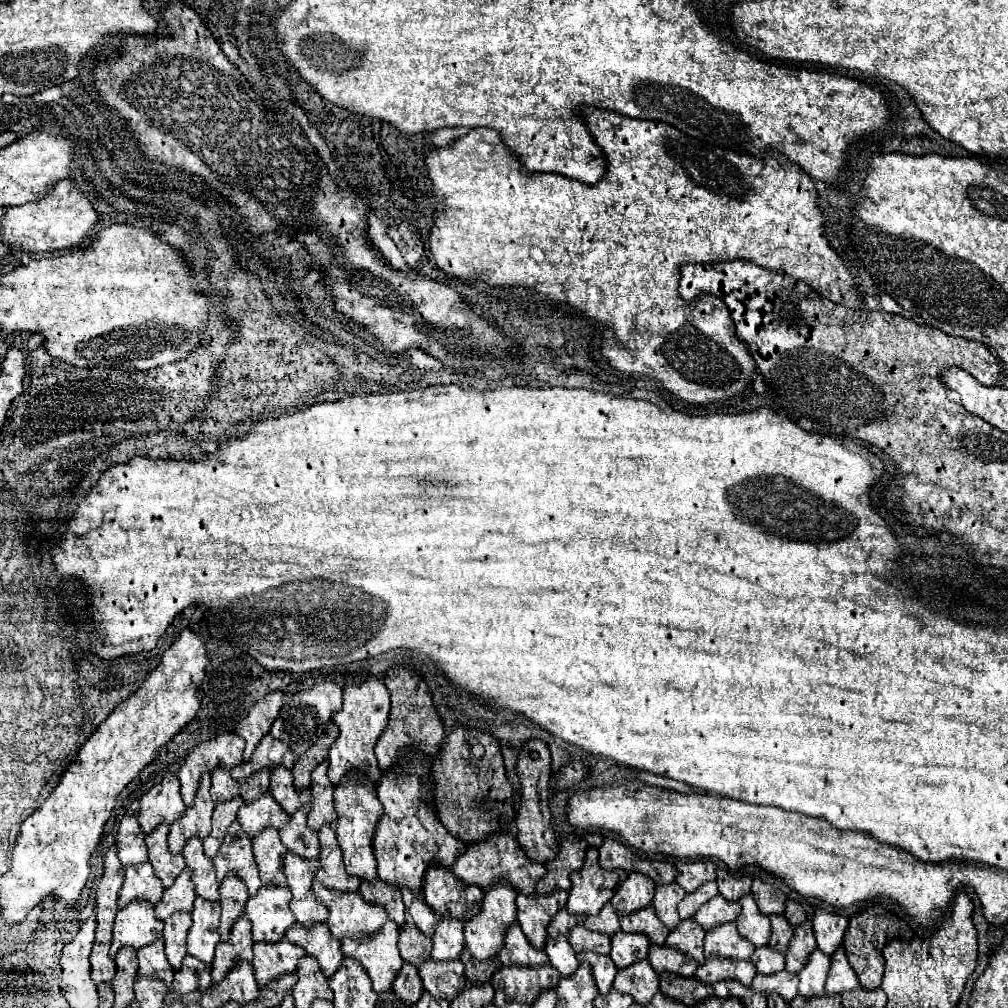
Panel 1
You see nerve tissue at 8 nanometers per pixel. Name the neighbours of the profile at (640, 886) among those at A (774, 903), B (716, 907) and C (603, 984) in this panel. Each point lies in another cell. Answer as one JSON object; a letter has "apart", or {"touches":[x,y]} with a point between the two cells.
{"A":"apart","B":"apart","C":"apart"}

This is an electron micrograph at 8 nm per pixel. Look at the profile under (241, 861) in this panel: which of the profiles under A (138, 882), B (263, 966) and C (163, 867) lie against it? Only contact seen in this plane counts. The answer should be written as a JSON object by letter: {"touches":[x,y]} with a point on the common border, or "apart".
{"A":"apart","B":"apart","C":"apart"}

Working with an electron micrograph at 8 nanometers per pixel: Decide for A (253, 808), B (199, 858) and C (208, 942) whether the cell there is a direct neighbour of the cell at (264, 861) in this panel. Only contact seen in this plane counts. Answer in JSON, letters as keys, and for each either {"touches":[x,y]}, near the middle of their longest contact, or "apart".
{"A":{"touches":[266,827]},"B":"apart","C":"apart"}

